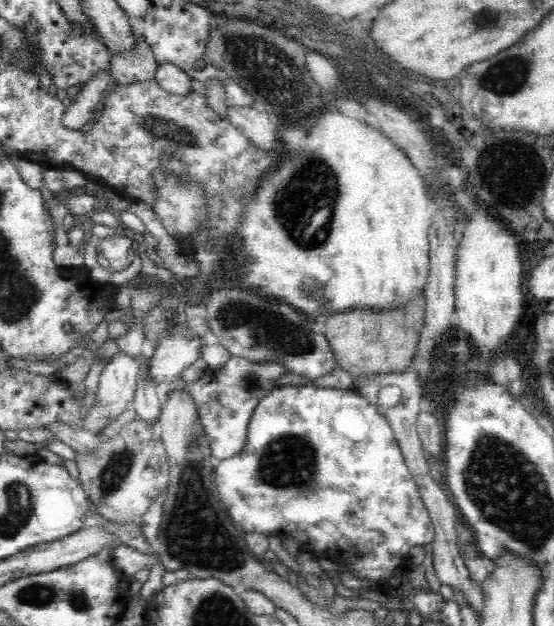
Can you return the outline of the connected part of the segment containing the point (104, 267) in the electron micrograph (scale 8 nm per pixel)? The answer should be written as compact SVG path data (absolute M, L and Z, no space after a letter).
M131 210L116 214L121 229L114 230L103 224L90 224L84 227L73 223L67 234L67 243L71 247L79 247L85 241L83 268L85 274L93 282L107 283L111 286L124 286L129 280L134 279L142 272L142 263L138 261L133 270L125 270L134 260L139 259L139 243L133 239L132 233L146 233L145 225Z

